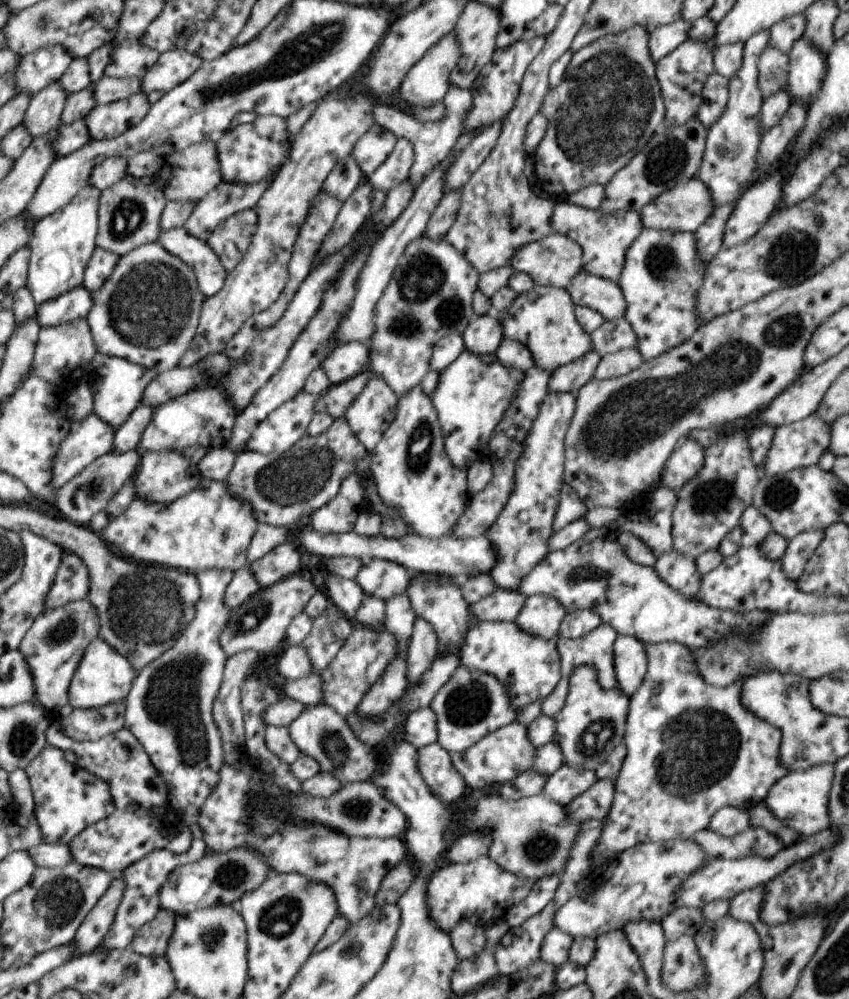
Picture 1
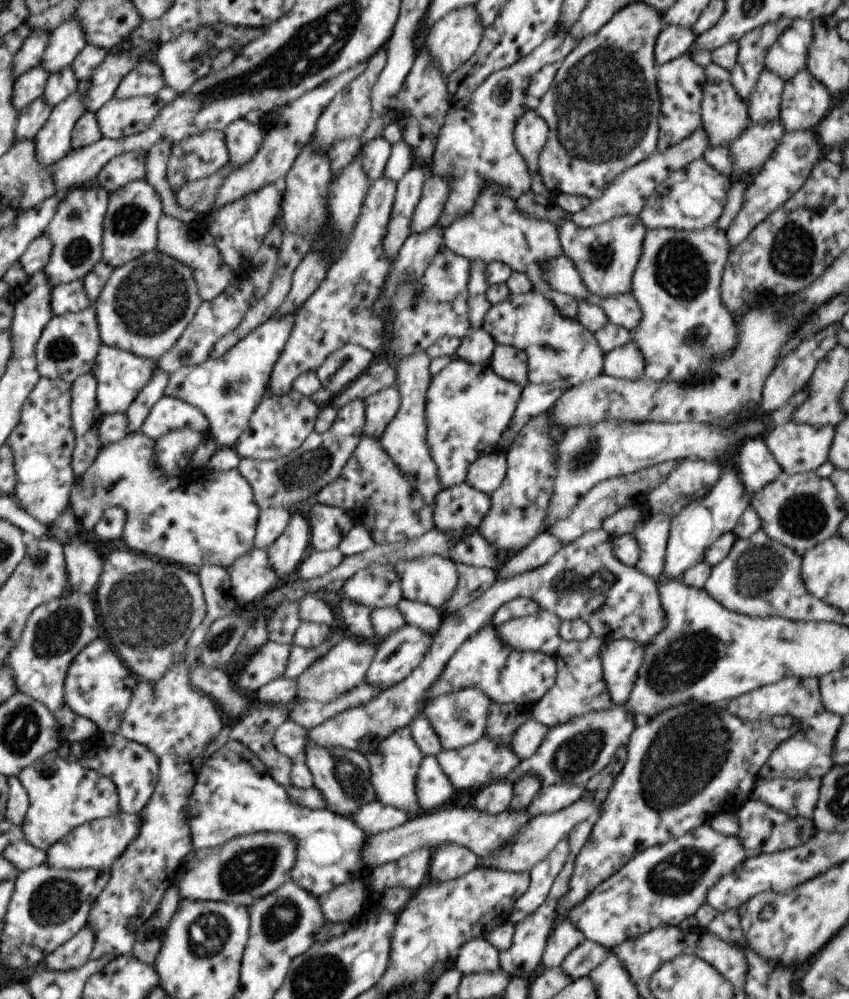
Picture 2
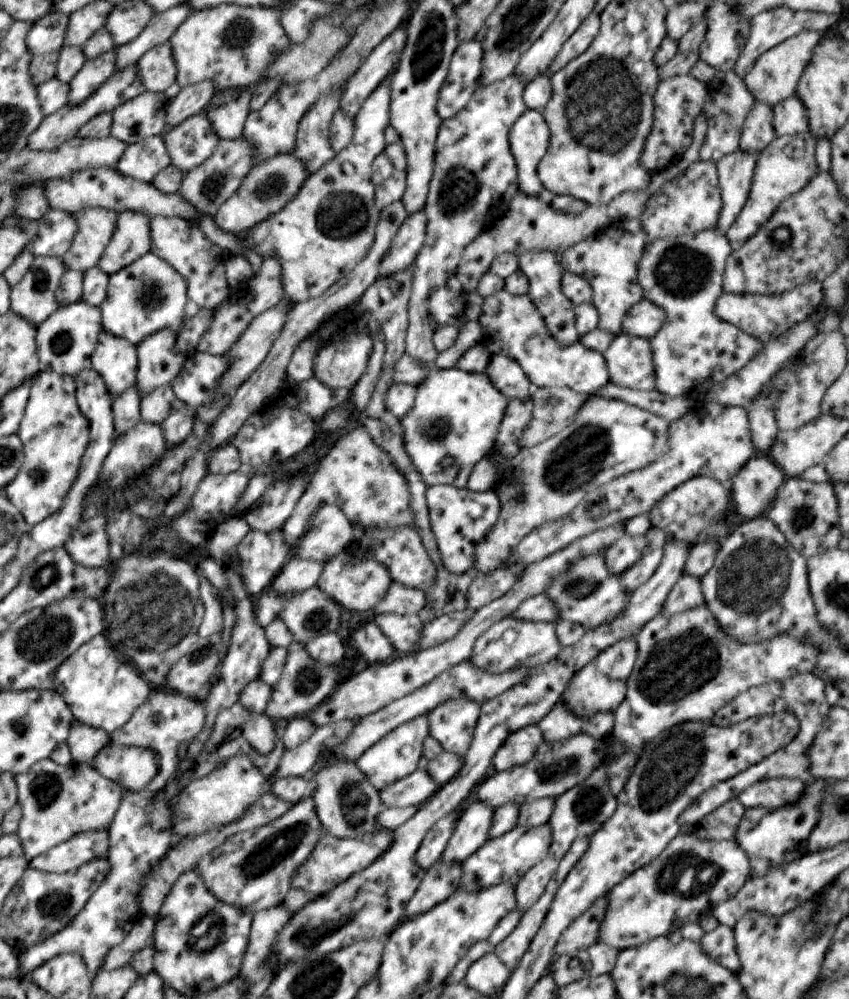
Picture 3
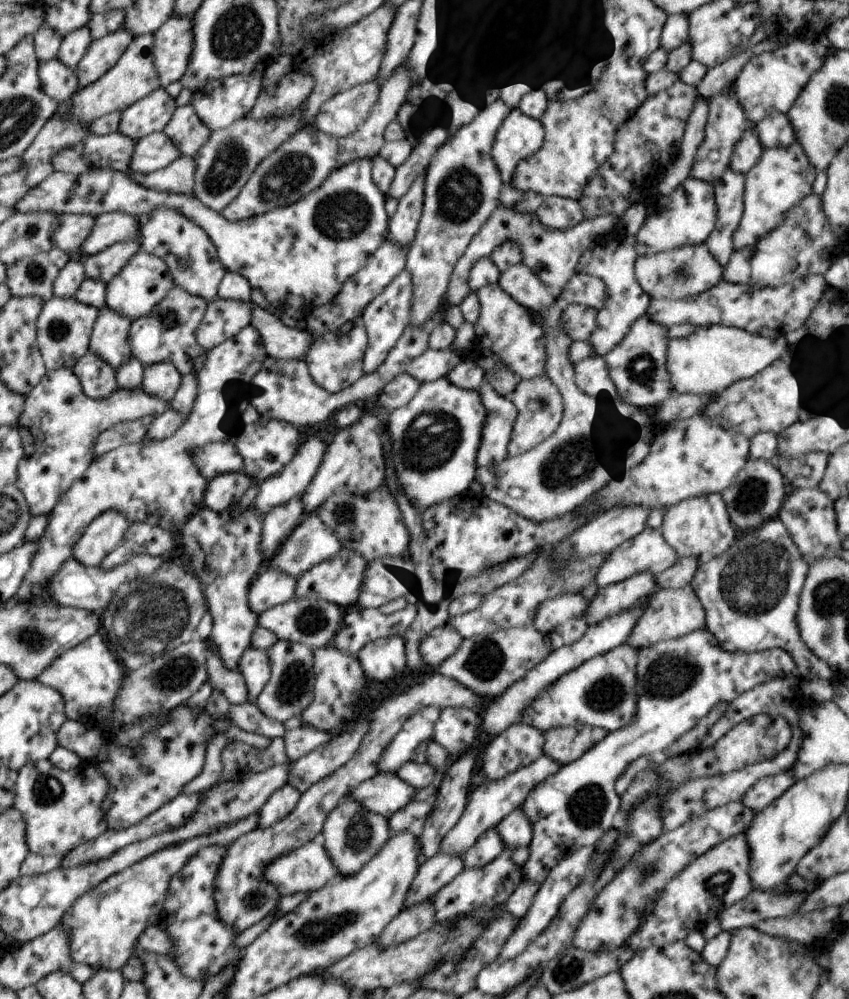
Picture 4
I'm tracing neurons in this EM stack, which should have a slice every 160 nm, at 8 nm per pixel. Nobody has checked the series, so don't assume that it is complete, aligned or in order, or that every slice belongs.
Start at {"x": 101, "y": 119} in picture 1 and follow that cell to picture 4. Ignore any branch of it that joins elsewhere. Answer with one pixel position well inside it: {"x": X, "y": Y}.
{"x": 150, "y": 116}

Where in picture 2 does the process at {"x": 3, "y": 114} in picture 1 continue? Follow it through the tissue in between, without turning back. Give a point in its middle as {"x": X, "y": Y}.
{"x": 31, "y": 86}

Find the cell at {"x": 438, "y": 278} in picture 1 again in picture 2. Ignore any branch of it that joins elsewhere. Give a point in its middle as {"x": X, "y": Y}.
{"x": 436, "y": 305}

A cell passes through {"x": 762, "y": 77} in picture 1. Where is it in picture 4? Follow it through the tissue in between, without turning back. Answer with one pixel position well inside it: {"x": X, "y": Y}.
{"x": 747, "y": 153}

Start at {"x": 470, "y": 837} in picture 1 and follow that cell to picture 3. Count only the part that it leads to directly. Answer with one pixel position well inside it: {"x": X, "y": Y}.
{"x": 439, "y": 884}

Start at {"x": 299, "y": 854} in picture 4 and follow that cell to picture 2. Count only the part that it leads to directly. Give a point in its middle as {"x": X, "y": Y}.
{"x": 483, "y": 834}

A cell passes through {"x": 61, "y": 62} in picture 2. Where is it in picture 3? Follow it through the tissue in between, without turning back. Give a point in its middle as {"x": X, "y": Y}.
{"x": 84, "y": 24}

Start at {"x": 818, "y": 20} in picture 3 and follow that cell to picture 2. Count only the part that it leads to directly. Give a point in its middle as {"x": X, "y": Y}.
{"x": 753, "y": 48}

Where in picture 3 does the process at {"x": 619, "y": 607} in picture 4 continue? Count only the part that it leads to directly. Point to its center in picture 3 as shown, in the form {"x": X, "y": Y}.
{"x": 642, "y": 572}

